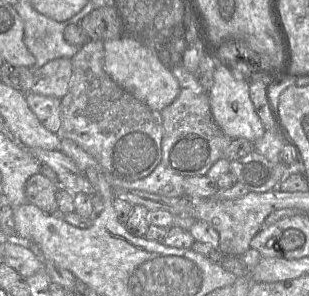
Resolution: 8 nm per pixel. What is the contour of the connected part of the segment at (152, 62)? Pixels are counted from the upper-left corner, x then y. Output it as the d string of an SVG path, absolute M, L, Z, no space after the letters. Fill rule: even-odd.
M125 37L104 41L103 67L119 86L158 112L173 103L181 91L177 78L159 60L155 51Z

